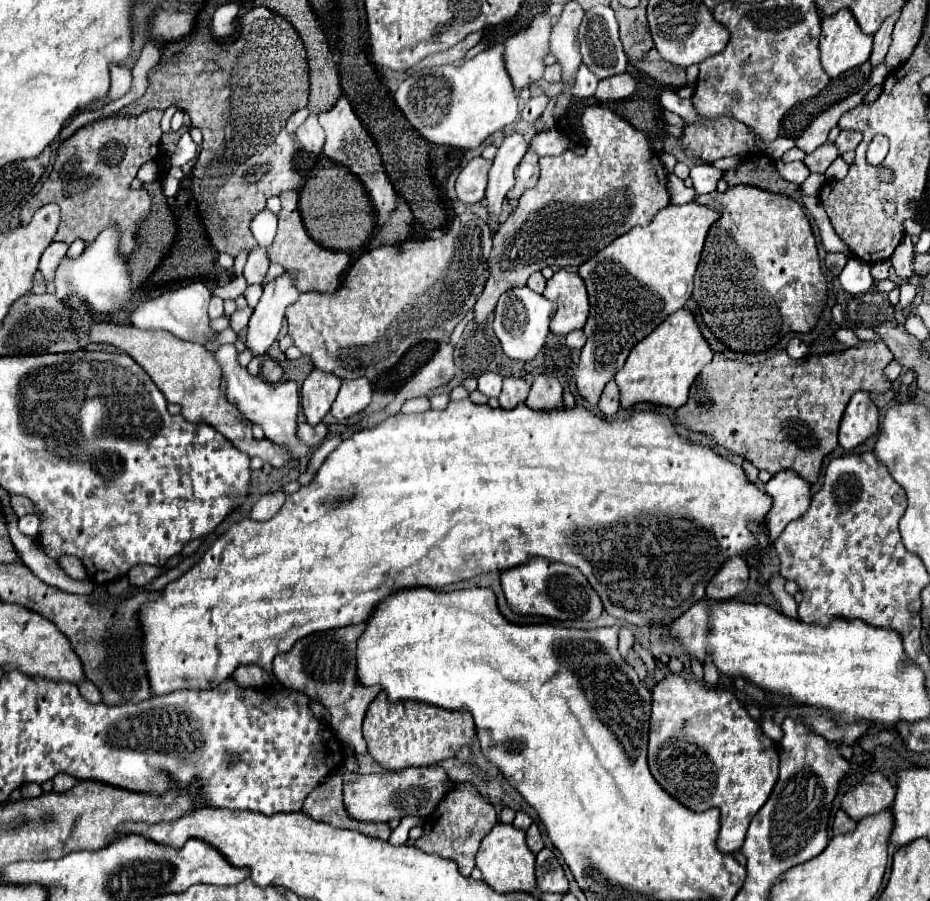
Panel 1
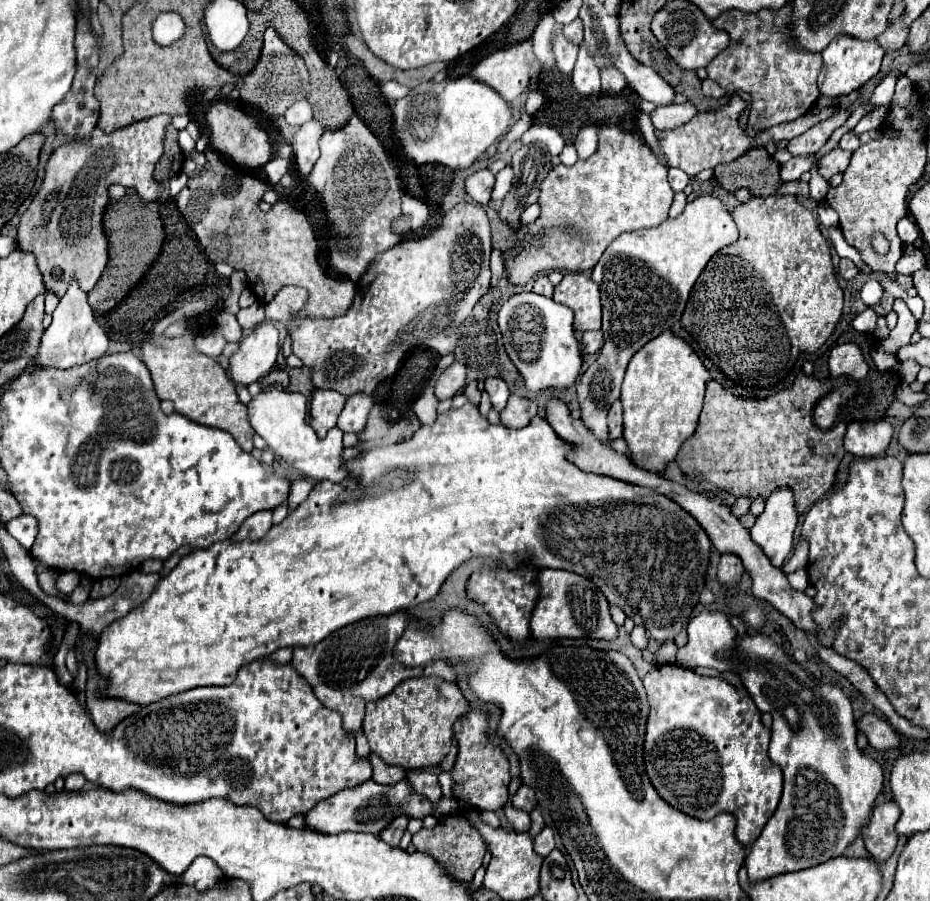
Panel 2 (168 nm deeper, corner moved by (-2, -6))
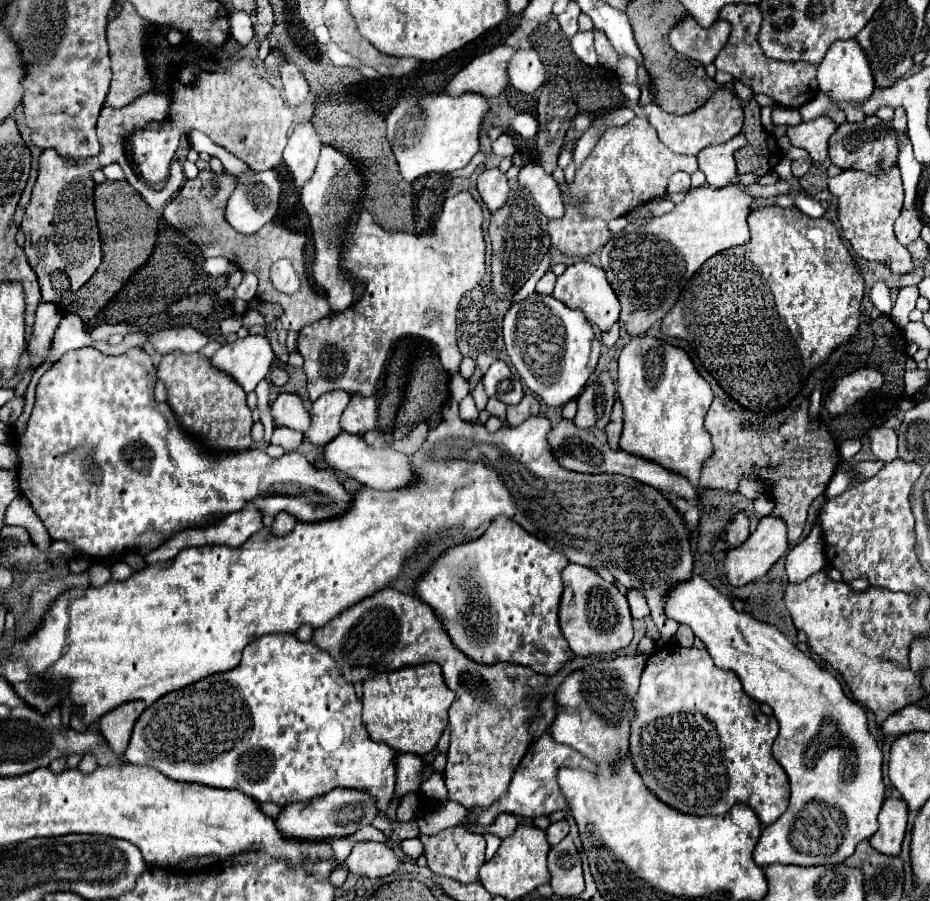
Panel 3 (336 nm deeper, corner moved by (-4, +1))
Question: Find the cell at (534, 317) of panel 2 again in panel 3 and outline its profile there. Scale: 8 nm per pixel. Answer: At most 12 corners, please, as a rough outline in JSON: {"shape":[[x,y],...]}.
{"shape":[[534,292],[508,308],[508,356],[548,406],[600,356],[580,310]]}

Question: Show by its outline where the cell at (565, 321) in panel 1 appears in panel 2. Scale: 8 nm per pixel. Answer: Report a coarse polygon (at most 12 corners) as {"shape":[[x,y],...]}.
{"shape":[[566,273],[554,301],[574,311],[578,333],[600,329],[598,285]]}

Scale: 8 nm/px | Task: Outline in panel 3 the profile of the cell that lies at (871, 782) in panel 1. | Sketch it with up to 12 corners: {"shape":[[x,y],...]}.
{"shape":[[906,802],[882,804],[870,838],[880,854],[898,856],[908,822]]}

